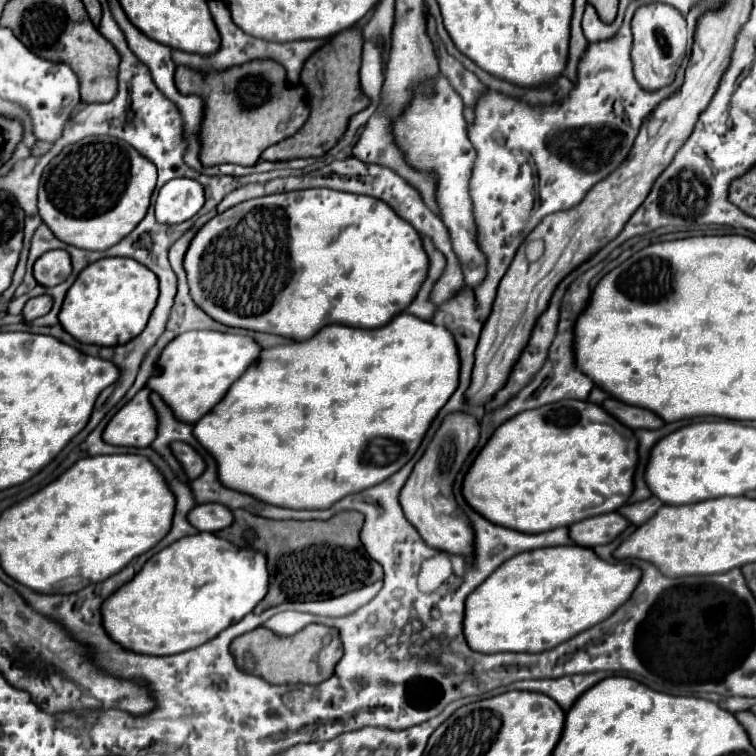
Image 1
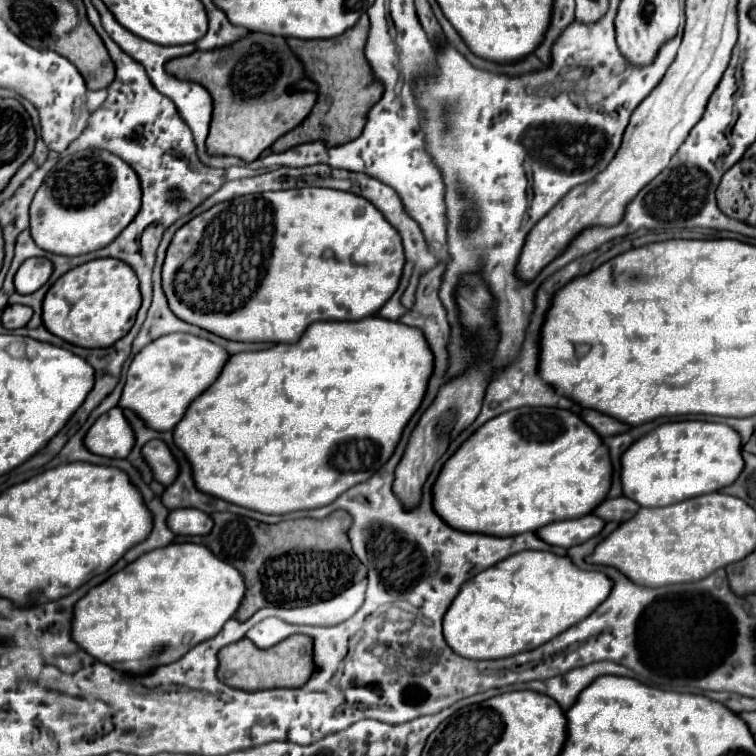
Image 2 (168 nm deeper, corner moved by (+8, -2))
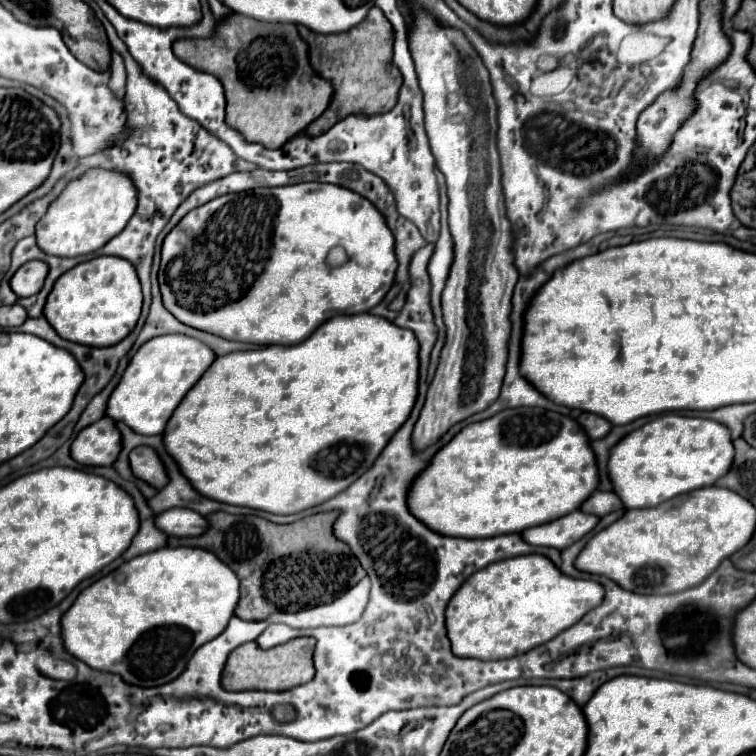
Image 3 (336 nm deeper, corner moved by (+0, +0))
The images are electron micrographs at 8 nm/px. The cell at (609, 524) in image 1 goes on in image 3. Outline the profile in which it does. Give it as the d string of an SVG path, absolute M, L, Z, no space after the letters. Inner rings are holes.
M574 511L556 521L550 521L550 523L538 525L538 527L530 527L530 529L522 531L522 537L524 537L524 541L528 541L532 545L566 549L576 539L582 539L584 535L588 535L598 525L598 521L600 519L596 515Z

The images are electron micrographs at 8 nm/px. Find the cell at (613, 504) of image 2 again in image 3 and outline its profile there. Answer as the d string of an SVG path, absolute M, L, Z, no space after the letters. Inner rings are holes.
M596 491L588 503L584 503L580 507L582 511L586 513L592 513L592 515L598 515L598 517L604 517L612 511L618 511L618 509L624 509L624 503L620 501L620 497L616 493L606 493L606 491Z

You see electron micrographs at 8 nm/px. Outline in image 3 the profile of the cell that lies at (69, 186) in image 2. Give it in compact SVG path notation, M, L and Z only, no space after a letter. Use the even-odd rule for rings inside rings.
M88 169L64 187L64 191L50 203L46 215L38 221L38 247L44 253L58 257L94 253L128 225L132 213L136 213L136 187L130 177L126 173L116 173L116 169Z

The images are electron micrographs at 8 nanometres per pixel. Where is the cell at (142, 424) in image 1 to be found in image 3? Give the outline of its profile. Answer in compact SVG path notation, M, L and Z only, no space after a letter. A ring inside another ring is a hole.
M112 417L88 425L72 443L72 457L82 465L112 465L118 455L120 431Z

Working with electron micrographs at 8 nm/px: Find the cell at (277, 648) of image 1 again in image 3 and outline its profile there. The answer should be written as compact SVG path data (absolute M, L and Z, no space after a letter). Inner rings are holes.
M298 637L266 651L260 649L256 641L244 643L230 653L226 667L222 671L222 687L226 691L246 691L246 689L286 691L296 685L304 685L314 677L314 665L312 665L314 643L316 641L312 637Z

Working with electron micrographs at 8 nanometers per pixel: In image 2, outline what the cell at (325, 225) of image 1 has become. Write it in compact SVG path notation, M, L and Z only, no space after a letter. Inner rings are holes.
M304 187L234 197L190 219L168 245L162 265L162 289L178 319L218 337L248 343L296 343L314 321L348 321L376 315L396 291L402 267L402 239L372 203L346 191ZM326 249L334 251L332 259L322 257ZM262 275L306 275L310 281L306 281L304 293L280 293L278 301L270 301L266 289L254 295Z

